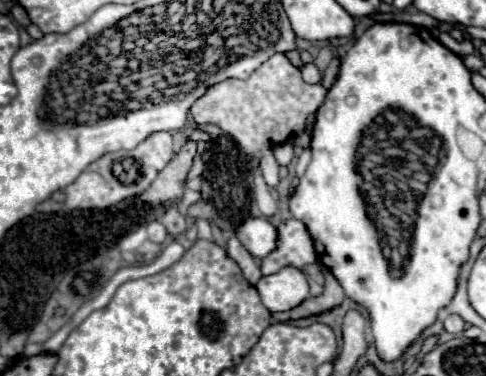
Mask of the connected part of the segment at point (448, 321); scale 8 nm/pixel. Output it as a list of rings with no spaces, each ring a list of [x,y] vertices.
[[[449,314],[449,316],[443,320],[443,326],[445,326],[445,330],[451,332],[451,334],[461,334],[461,332],[465,330],[465,322],[463,322],[463,318],[457,316],[457,314]]]

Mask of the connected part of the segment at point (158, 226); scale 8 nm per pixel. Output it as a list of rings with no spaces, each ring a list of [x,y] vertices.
[[[149,222],[147,230],[149,230],[149,240],[151,242],[157,242],[157,244],[167,242],[167,228],[161,222]]]

